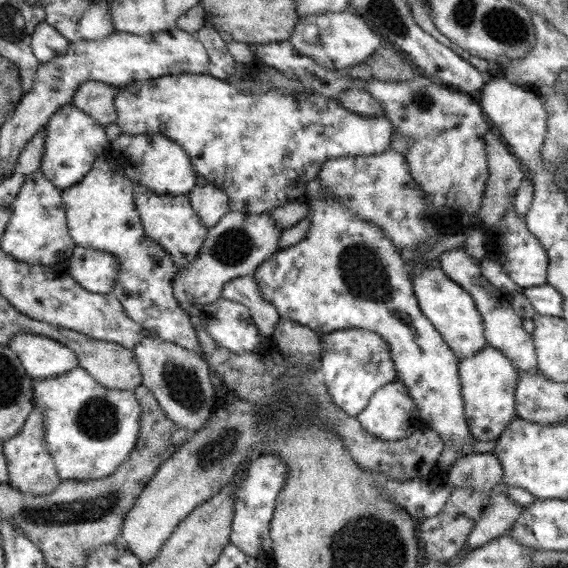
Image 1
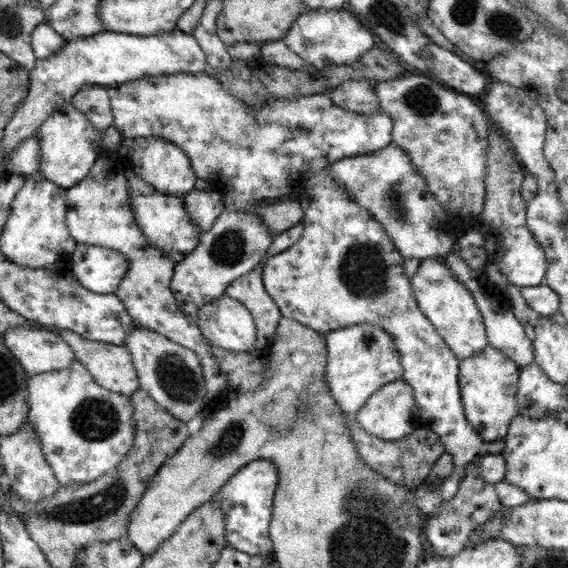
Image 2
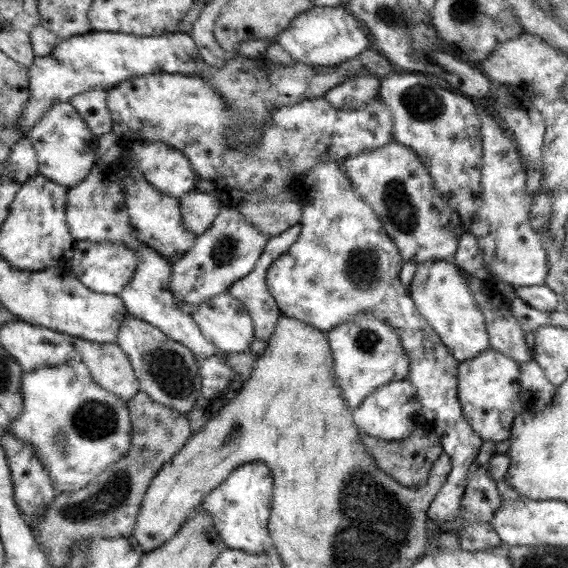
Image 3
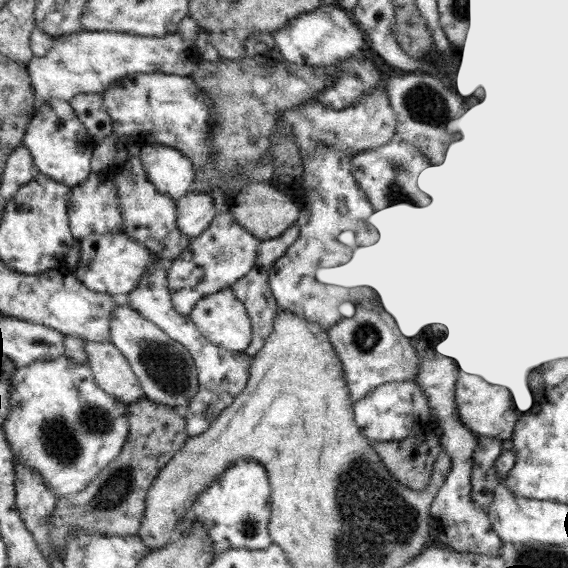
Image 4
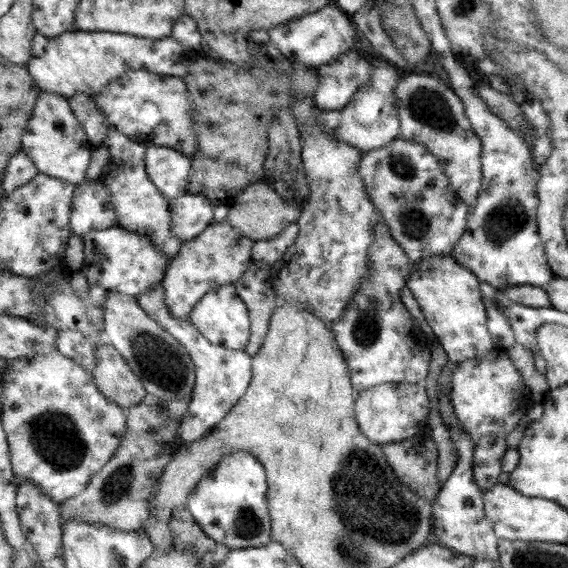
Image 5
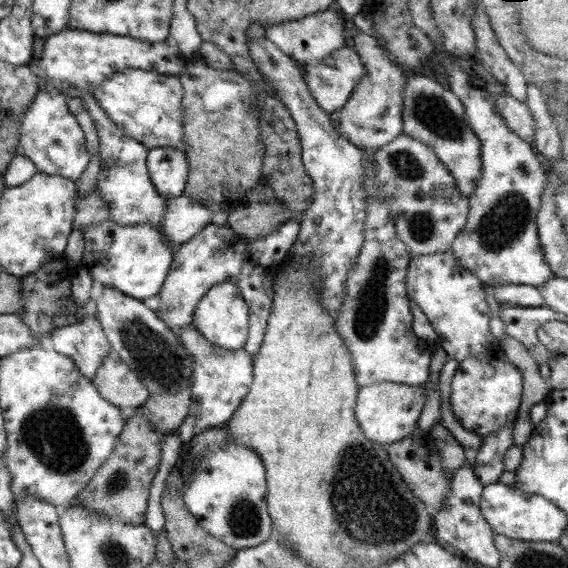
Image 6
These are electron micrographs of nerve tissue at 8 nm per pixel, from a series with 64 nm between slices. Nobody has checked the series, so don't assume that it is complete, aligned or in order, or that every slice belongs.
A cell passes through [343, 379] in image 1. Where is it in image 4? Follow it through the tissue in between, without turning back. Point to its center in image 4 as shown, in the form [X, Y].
[373, 346]

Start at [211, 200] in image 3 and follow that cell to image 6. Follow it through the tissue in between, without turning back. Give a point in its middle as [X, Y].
[183, 217]

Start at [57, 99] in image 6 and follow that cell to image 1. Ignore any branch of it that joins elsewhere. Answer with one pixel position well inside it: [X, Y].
[73, 141]

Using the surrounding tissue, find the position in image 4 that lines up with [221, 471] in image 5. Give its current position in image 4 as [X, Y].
[221, 471]

